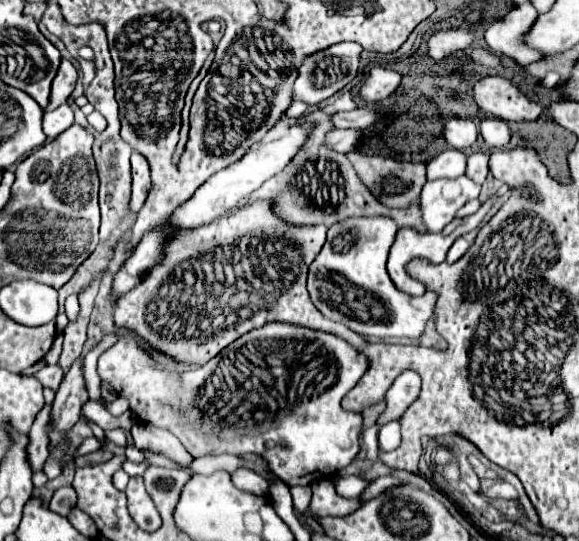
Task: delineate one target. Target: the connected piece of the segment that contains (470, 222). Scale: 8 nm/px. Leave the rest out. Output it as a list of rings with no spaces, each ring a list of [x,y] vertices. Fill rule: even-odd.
[[[499,192],[497,194],[493,194],[493,196],[489,196],[483,204],[481,204],[481,208],[475,212],[475,214],[471,214],[471,216],[465,216],[465,218],[455,218],[451,221],[445,228],[437,232],[437,234],[419,234],[419,232],[415,232],[415,230],[411,230],[411,228],[403,228],[403,230],[399,230],[397,232],[397,238],[395,238],[395,242],[393,242],[393,246],[391,246],[391,252],[389,252],[389,262],[387,262],[387,272],[389,272],[389,276],[391,276],[391,280],[393,280],[393,284],[399,288],[399,290],[403,290],[403,292],[407,292],[407,294],[413,294],[413,296],[421,296],[423,292],[425,292],[425,286],[421,284],[421,282],[417,282],[417,280],[413,280],[407,272],[405,272],[405,264],[411,260],[411,258],[427,258],[427,260],[431,260],[431,262],[435,262],[435,264],[439,264],[439,262],[443,262],[445,260],[445,254],[447,254],[447,250],[451,248],[451,244],[459,238],[459,236],[463,236],[463,234],[467,234],[469,230],[473,230],[473,228],[477,228],[479,224],[481,224],[481,220],[483,220],[483,216],[491,210],[491,206],[495,204],[495,200],[497,200],[497,196],[499,196]]]

